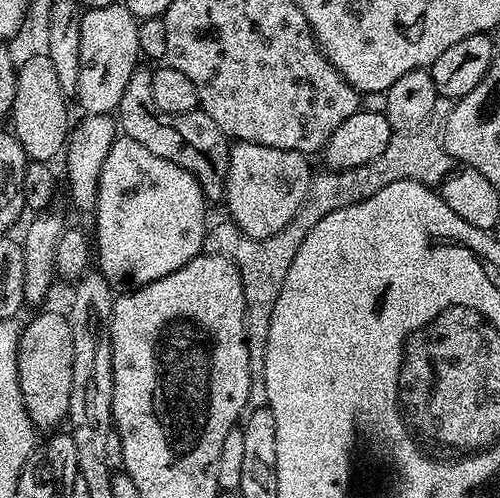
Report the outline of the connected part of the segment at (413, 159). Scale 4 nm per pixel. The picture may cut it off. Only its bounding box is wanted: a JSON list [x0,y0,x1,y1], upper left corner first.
[203,132,453,410]

